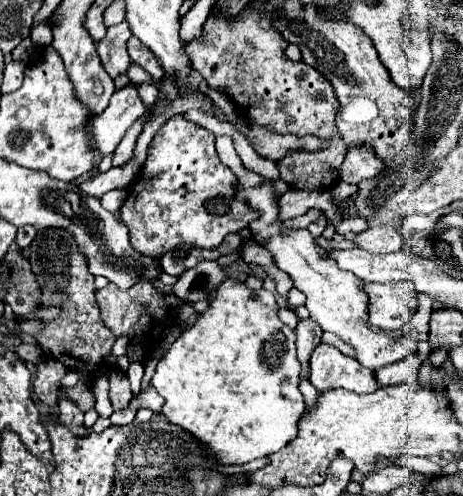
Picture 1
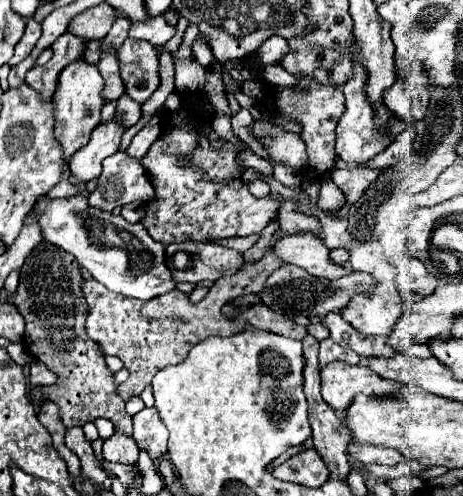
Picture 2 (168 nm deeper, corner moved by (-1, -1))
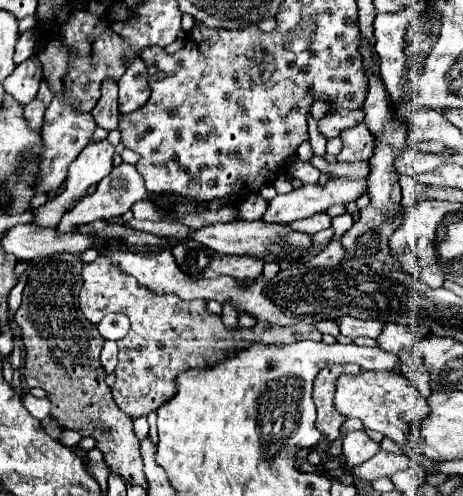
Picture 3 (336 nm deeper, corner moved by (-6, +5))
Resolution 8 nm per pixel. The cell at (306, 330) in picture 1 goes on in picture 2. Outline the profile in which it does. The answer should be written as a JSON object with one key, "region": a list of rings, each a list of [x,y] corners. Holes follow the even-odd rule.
{"region":[[[307,334],[303,340],[303,360],[305,360],[305,370],[303,370],[303,390],[309,402],[309,424],[313,428],[313,444],[323,452],[323,458],[327,460],[331,476],[347,476],[349,474],[349,454],[347,454],[347,444],[351,442],[351,436],[347,428],[343,428],[341,416],[327,406],[327,402],[321,398],[321,386],[319,386],[319,360],[317,360],[317,350],[319,350],[319,340],[311,334]]]}

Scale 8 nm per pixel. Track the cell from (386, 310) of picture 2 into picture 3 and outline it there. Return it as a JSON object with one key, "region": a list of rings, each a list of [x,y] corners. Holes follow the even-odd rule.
{"region":[[[342,318],[340,322],[340,332],[348,338],[358,338],[358,336],[368,336],[368,338],[378,338],[382,330],[382,322],[372,322],[372,320],[356,320],[356,318]]]}

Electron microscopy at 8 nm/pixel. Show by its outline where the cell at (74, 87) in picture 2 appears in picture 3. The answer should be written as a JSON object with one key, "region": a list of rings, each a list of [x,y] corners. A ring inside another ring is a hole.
{"region":[[[60,94],[54,96],[50,108],[44,114],[44,126],[42,126],[44,148],[40,152],[40,172],[38,172],[40,176],[36,180],[36,192],[56,194],[56,190],[62,186],[62,182],[68,176],[70,162],[86,148],[94,128],[96,122],[92,122],[92,114],[72,114],[72,106],[64,106],[64,102],[60,102]]]}

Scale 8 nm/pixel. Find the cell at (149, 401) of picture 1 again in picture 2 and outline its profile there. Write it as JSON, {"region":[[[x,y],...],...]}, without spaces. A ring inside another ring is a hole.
{"region":[[[143,408],[133,416],[133,438],[139,448],[145,448],[151,460],[157,460],[167,452],[169,432],[163,426],[157,408]]]}

